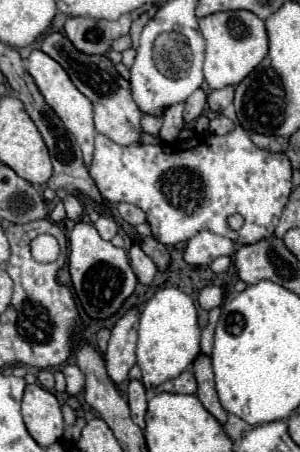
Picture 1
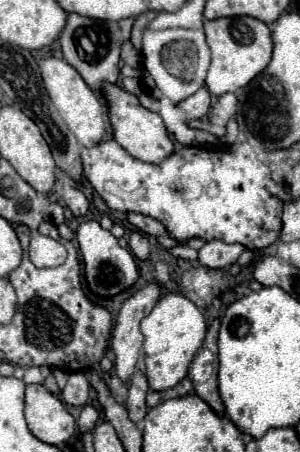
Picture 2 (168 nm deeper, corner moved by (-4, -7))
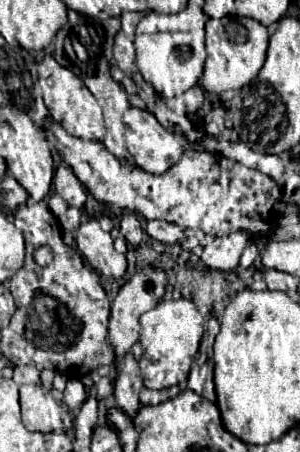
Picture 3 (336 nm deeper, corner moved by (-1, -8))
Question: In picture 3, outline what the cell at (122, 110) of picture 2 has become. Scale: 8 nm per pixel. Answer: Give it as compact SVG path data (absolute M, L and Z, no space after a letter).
M129 106L123 112L123 124L125 124L125 148L131 156L133 166L137 166L139 170L145 170L149 174L161 174L179 160L179 156L181 156L179 138L173 132L165 130L151 112Z

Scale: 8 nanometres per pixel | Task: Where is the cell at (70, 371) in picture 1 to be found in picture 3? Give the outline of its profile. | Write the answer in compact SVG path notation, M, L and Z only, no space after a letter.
M69 380L63 396L65 396L65 404L67 404L69 408L77 408L77 406L81 406L81 404L85 402L85 398L87 398L85 386L83 386L79 380Z

